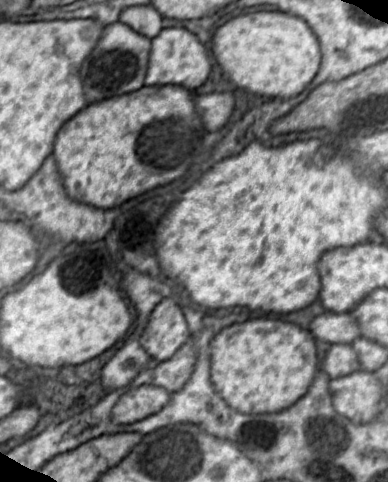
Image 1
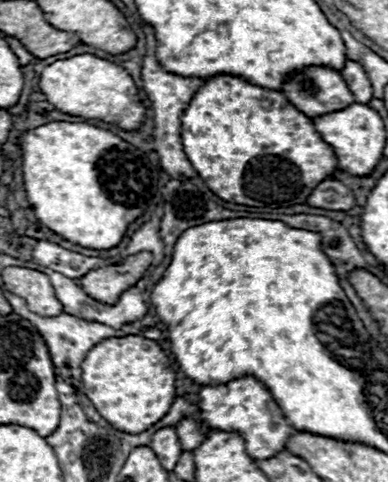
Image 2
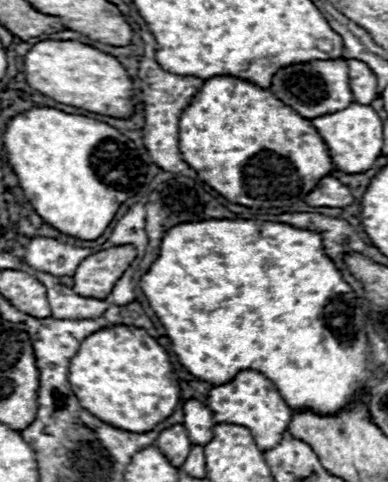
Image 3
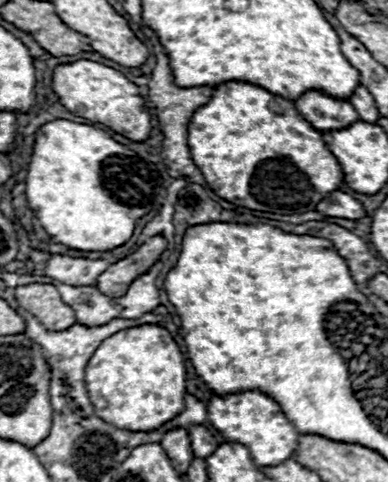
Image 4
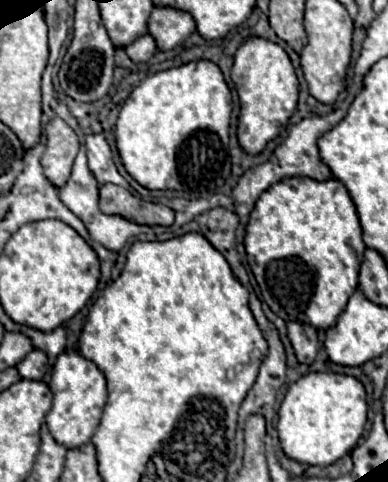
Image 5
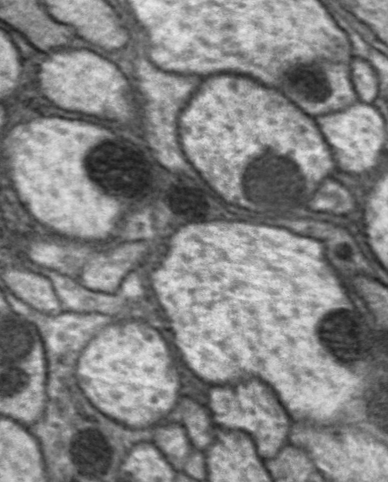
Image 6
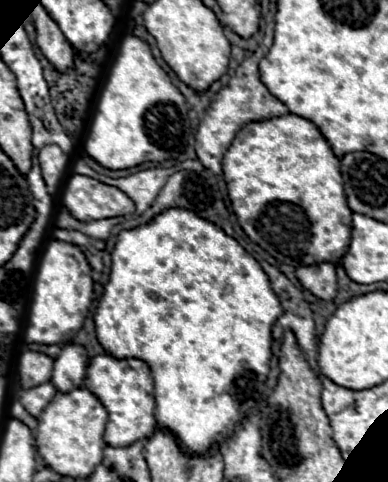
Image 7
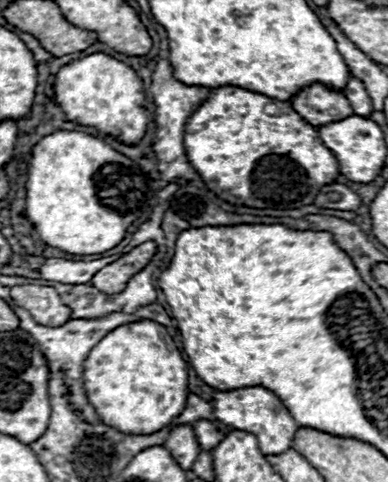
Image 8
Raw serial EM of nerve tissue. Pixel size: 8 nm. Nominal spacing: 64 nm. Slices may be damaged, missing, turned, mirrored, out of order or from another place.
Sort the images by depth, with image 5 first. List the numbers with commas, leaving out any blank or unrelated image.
5, 4, 8, 2, 6, 3, 7, 1

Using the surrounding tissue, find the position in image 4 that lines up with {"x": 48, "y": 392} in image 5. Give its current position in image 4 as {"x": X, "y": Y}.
{"x": 236, "y": 449}

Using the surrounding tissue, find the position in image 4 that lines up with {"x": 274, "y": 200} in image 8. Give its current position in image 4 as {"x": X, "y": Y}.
{"x": 272, "y": 203}

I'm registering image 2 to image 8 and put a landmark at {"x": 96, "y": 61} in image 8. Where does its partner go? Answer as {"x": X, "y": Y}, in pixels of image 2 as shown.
{"x": 85, "y": 63}

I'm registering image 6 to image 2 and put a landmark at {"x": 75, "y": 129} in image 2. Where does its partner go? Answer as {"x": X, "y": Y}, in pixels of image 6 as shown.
{"x": 70, "y": 127}

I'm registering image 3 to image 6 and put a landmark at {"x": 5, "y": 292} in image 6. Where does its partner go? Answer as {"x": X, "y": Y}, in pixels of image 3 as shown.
{"x": 0, "y": 299}

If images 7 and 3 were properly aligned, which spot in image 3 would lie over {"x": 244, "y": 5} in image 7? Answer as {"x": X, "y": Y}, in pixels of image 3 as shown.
{"x": 97, "y": 16}

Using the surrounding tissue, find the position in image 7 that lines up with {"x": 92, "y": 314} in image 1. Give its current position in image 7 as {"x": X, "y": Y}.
{"x": 121, "y": 126}

